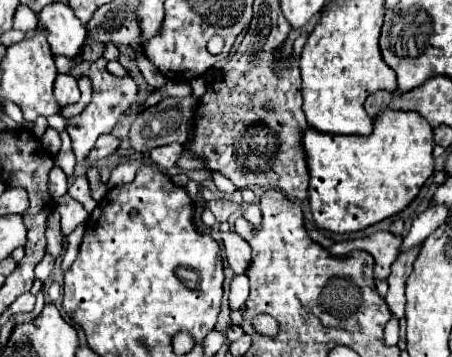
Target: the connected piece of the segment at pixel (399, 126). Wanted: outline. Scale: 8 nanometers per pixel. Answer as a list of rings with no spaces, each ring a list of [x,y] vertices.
[[[382,111],[376,115],[370,135],[330,135],[308,127],[302,133],[302,149],[310,173],[308,203],[312,217],[320,229],[332,233],[354,233],[402,211],[420,191],[434,171],[432,159],[432,127],[414,111]]]

